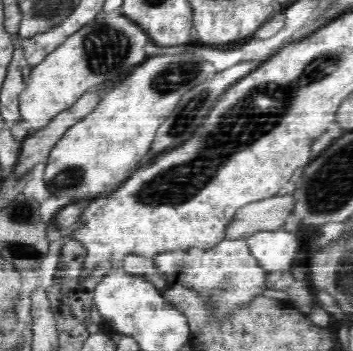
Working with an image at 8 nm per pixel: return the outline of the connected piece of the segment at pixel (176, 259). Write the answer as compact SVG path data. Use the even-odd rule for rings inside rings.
M243 238L224 239L212 249L186 249L182 251L166 251L154 257L156 268L164 272L170 288L174 285L186 285L198 291L209 303L216 305L215 319L222 322L230 311L248 303L256 295L266 295L272 299L288 299L282 291L272 291L266 287L266 274L258 265L257 259L250 253L250 248ZM256 293L256 295L254 295Z

